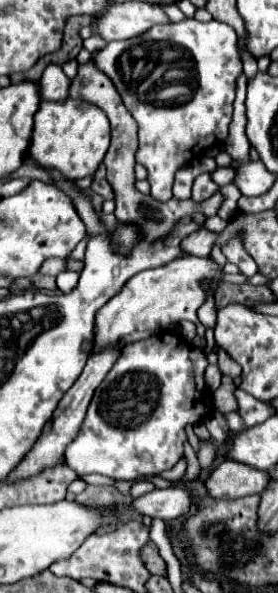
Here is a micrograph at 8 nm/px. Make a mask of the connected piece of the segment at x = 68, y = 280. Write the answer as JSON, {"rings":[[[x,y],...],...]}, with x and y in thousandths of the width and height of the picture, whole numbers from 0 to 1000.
{"rings":[[[266,457],[223,459],[201,467],[205,486],[219,492],[255,492],[277,482],[288,462]]]}

